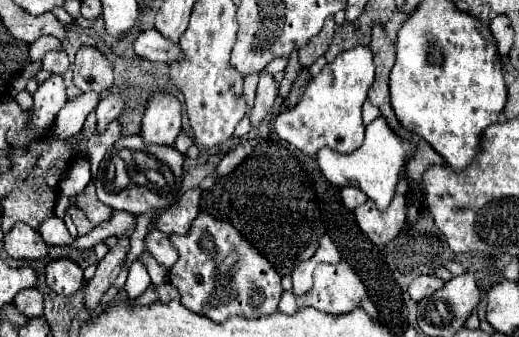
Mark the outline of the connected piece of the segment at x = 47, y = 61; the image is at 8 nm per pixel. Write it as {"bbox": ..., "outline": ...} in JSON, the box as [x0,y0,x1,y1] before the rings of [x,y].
{"bbox":[43,50,69,76],"outline":[[[59,50],[59,52],[47,52],[43,57],[43,69],[50,71],[52,74],[63,76],[69,66],[69,58],[63,50]]]}

